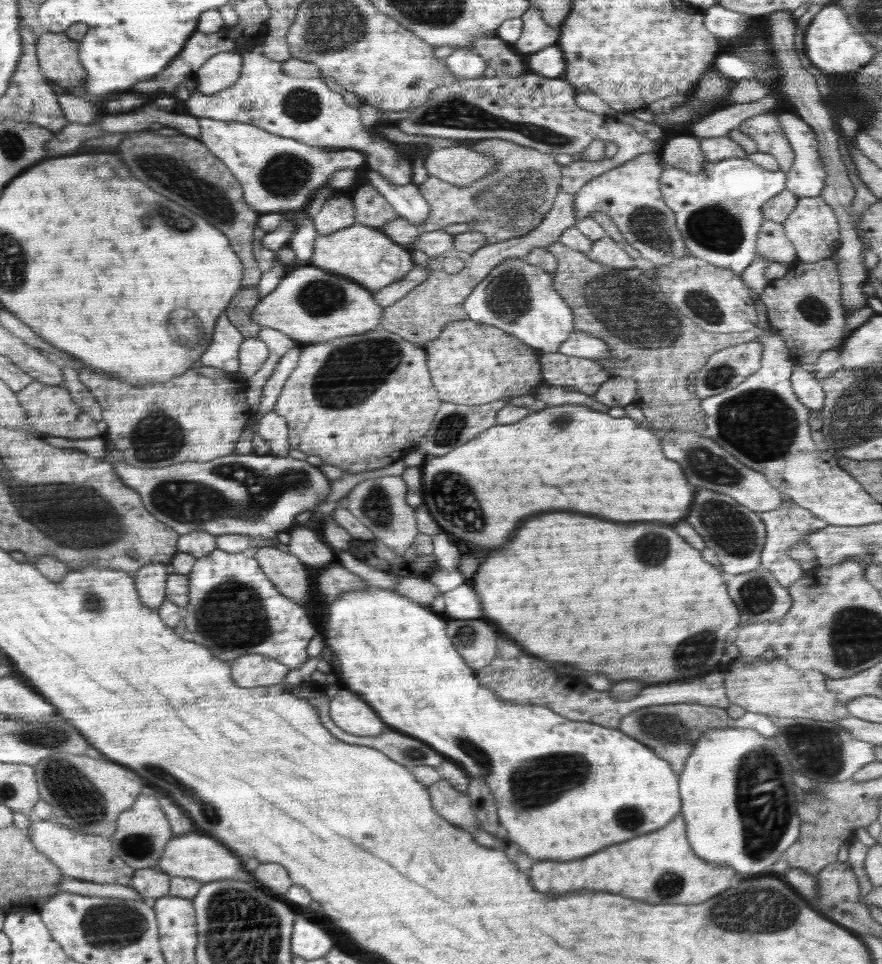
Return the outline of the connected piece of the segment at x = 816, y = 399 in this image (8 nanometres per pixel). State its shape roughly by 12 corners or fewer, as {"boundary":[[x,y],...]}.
{"boundary":[[796,365],[792,390],[809,410],[822,412],[823,379]]}

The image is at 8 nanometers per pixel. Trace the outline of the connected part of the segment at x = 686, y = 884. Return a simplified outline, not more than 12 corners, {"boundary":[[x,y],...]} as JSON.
{"boundary":[[680,815],[586,858],[534,863],[540,892],[698,904],[742,878],[692,854]]}

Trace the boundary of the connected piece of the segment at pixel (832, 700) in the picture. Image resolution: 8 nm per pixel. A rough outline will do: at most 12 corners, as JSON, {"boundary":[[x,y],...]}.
{"boundary":[[740,657],[725,669],[728,701],[774,718],[850,716],[819,670]]}

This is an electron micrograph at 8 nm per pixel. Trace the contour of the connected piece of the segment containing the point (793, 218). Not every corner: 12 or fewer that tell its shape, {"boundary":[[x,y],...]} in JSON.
{"boundary":[[821,196],[800,197],[781,226],[800,262],[840,248],[836,216]]}

